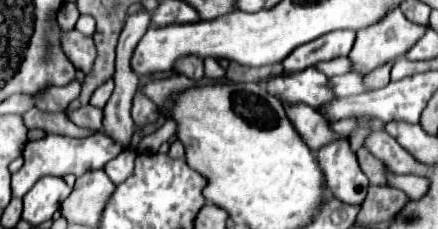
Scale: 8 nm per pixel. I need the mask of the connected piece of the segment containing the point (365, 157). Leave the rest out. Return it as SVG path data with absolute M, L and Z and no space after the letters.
M360 147L356 157L358 157L358 165L360 165L362 173L370 179L370 185L386 185L386 175L384 175L384 163L382 161L378 161L364 147Z

